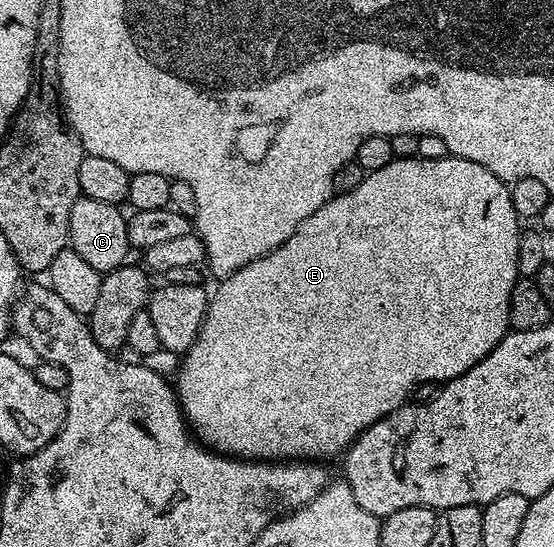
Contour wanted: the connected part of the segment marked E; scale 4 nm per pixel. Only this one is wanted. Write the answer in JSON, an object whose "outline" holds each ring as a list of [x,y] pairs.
{"outline":[[[451,156],[442,160],[426,160],[425,158],[418,157],[393,157],[392,162],[386,164],[386,168],[367,171],[362,184],[358,184],[358,188],[354,188],[354,192],[333,194],[331,198],[322,204],[322,208],[318,208],[318,212],[314,212],[314,216],[306,216],[306,220],[302,220],[302,224],[298,224],[298,228],[294,232],[294,236],[290,236],[290,240],[286,240],[281,246],[274,248],[266,256],[262,256],[258,260],[254,260],[250,264],[238,268],[217,285],[220,287],[216,291],[214,289],[211,291],[208,300],[208,311],[204,317],[203,324],[200,326],[198,336],[191,348],[179,359],[180,371],[177,372],[176,378],[174,377],[176,399],[180,402],[181,410],[184,411],[184,421],[188,423],[192,433],[196,435],[203,445],[207,446],[210,450],[216,451],[218,454],[227,454],[230,458],[259,460],[261,462],[325,460],[324,458],[336,457],[336,459],[339,459],[363,430],[370,428],[378,420],[387,418],[397,408],[405,405],[413,397],[413,390],[416,386],[423,382],[443,384],[449,382],[452,378],[457,378],[466,372],[470,372],[470,368],[474,368],[474,364],[482,361],[504,339],[505,334],[509,333],[510,323],[508,321],[508,313],[510,312],[510,296],[518,281],[518,240],[520,239],[521,229],[522,222],[514,212],[514,204],[510,200],[509,187],[498,176],[494,176],[494,172],[482,168],[482,164],[474,164],[474,160],[453,158]]]}

